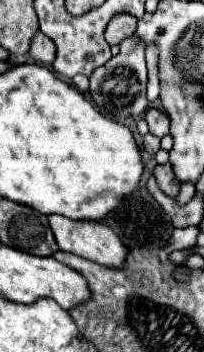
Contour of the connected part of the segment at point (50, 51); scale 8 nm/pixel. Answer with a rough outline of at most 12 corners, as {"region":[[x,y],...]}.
{"region":[[42,31],[32,37],[28,53],[34,61],[50,65],[54,43]]}

